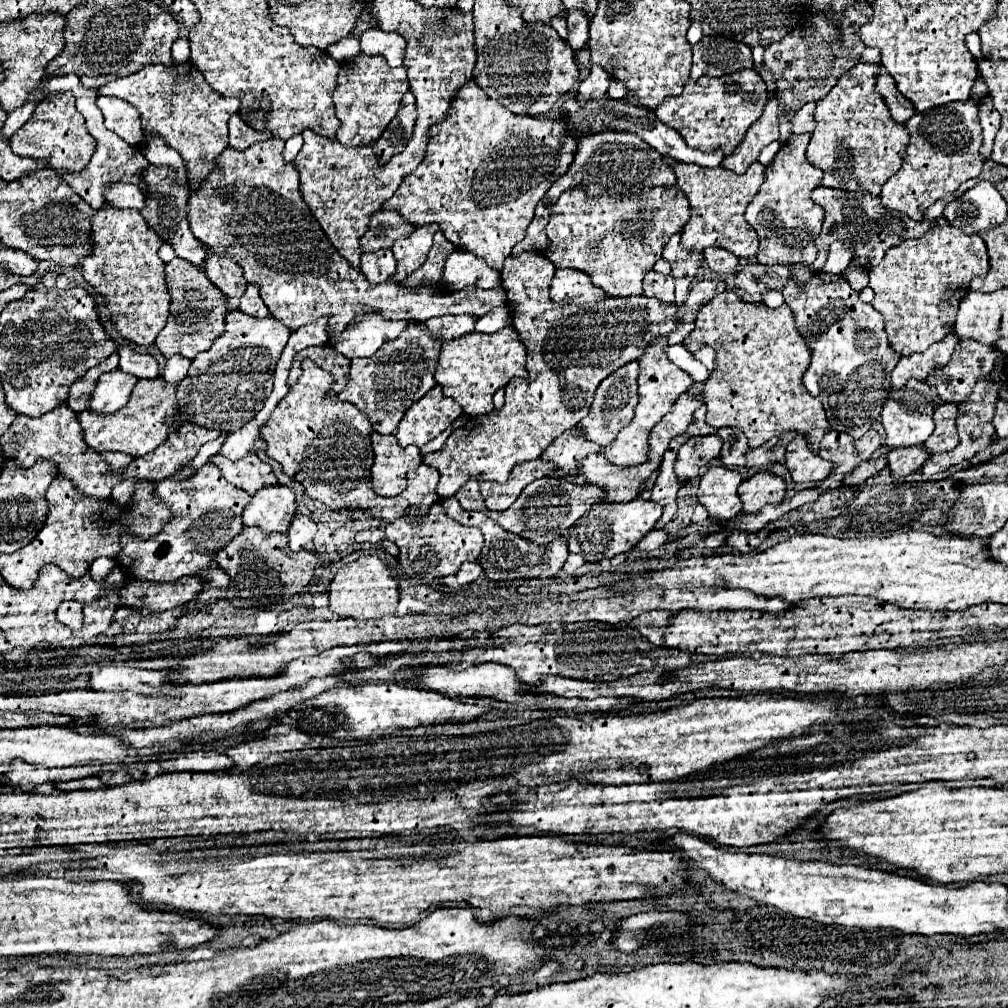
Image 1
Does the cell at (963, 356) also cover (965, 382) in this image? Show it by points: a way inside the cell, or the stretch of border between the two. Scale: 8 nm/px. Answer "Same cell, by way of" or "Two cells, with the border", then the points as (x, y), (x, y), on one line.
Same cell, by way of (975, 366)

